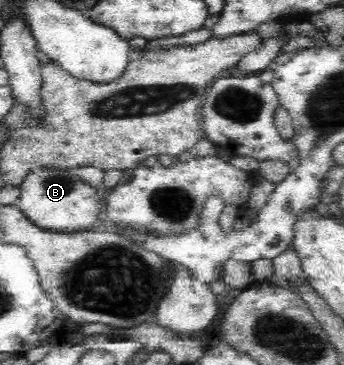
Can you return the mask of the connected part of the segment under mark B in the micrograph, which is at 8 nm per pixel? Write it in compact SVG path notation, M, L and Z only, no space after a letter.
M35 166L24 176L21 185L18 187L20 196L16 206L41 228L49 228L56 232L74 232L85 230L87 227L95 227L99 203L95 189L73 170L65 170L57 166Z

